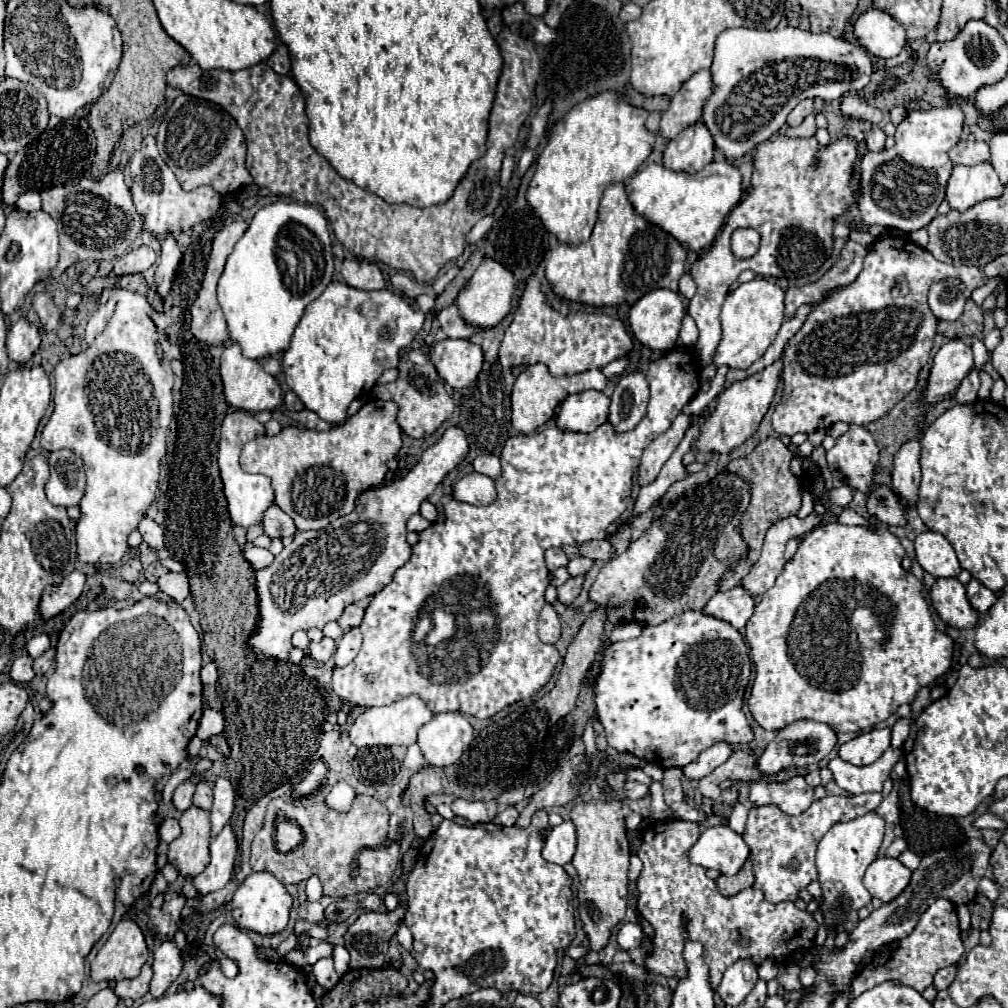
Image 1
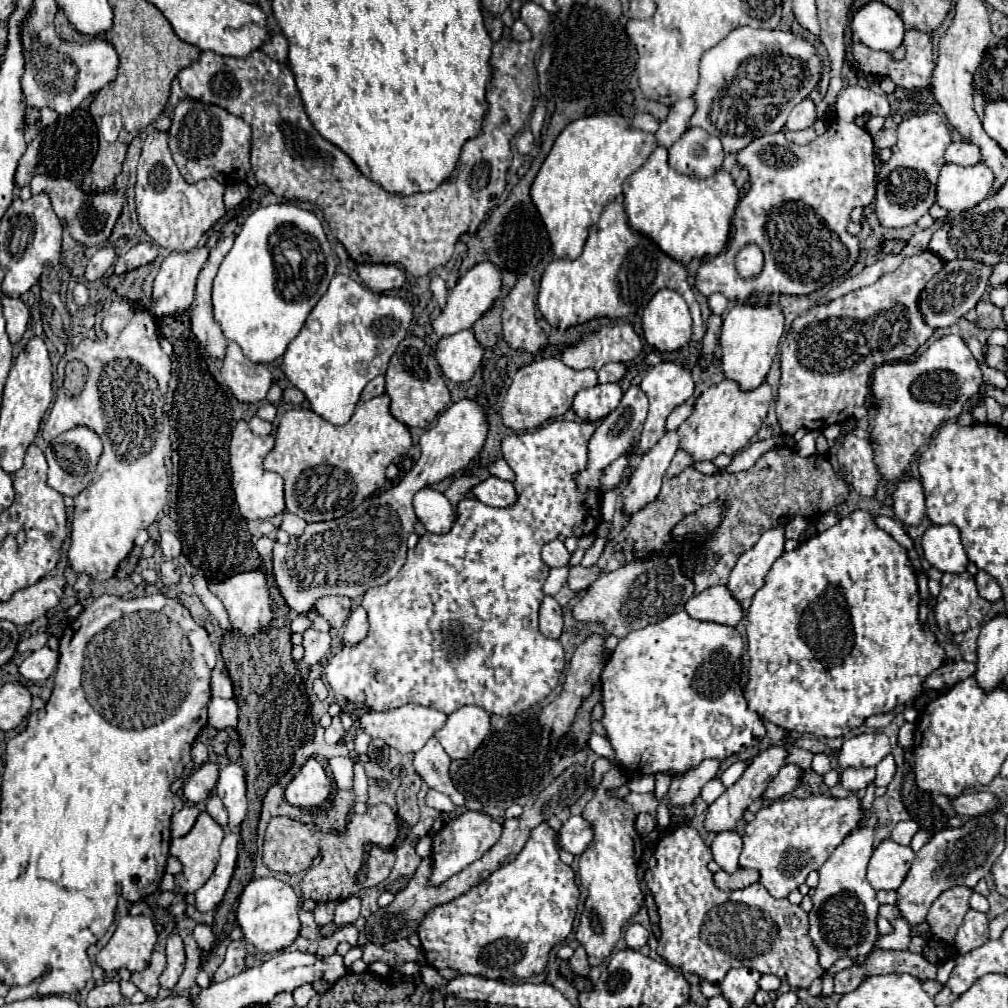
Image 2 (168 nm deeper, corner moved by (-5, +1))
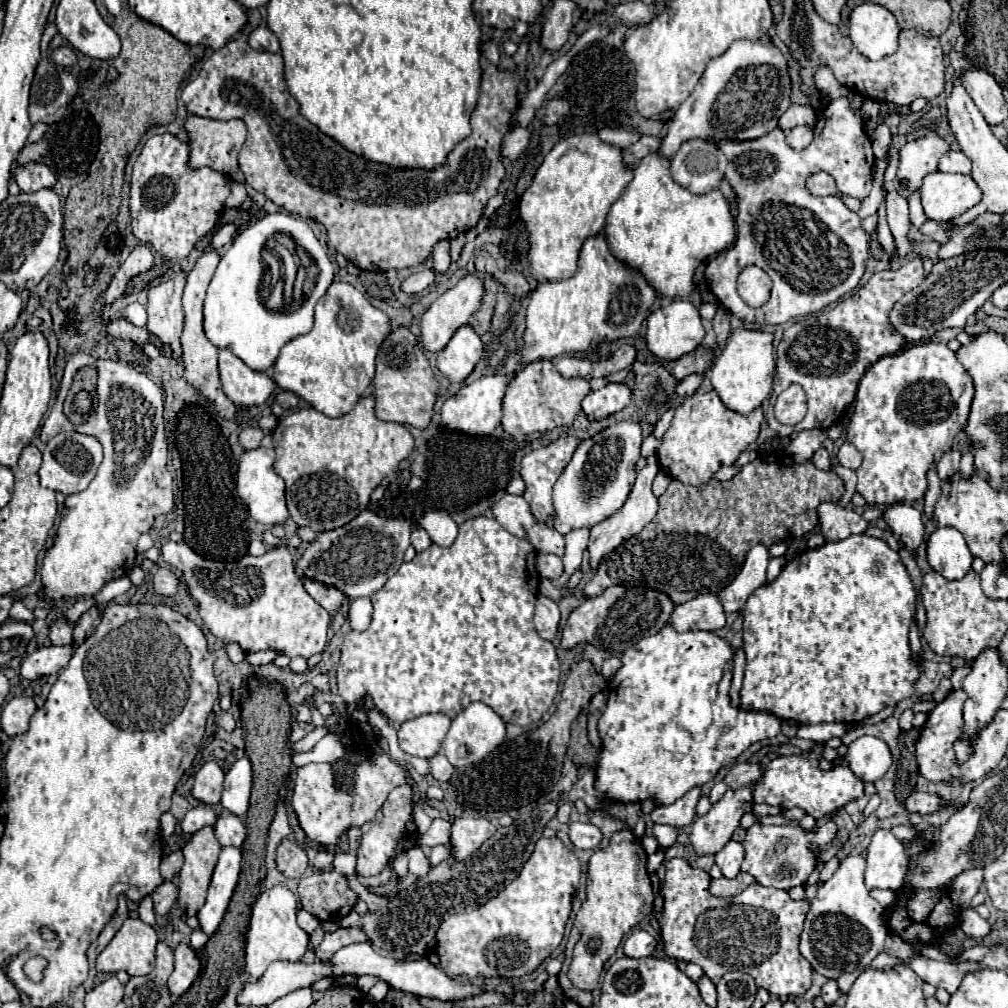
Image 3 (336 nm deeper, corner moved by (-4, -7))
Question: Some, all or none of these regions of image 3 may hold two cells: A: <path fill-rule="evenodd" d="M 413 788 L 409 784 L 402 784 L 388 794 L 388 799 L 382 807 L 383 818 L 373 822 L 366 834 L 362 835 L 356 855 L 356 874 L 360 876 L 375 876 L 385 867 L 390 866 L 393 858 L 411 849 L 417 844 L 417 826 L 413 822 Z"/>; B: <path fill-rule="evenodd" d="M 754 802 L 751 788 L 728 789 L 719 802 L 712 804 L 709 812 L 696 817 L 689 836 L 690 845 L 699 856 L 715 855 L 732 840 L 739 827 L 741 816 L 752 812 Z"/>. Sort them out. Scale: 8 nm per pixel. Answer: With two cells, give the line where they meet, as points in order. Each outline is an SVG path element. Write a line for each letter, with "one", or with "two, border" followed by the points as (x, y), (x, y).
A: one
B: one

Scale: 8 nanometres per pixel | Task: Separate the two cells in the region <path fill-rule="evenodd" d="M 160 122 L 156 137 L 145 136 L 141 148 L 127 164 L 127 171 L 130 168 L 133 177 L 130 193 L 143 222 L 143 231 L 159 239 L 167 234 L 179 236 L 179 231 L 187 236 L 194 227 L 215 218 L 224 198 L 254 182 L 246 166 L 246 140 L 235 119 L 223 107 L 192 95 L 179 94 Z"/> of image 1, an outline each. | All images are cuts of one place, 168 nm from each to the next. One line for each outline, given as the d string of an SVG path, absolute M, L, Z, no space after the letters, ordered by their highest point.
M181 93L167 108L160 122L156 134L156 147L184 191L208 186L213 187L223 198L229 198L231 194L254 182L246 166L246 140L243 131L220 105Z
M148 135L142 141L141 148L128 162L127 171L130 168L133 177L133 185L130 181L129 188L135 209L144 225L143 231L159 239L167 234L179 236L179 231L183 231L187 236L194 227L213 220L224 204L224 198L213 187L208 186L184 191L167 162L161 157L156 147L156 137Z

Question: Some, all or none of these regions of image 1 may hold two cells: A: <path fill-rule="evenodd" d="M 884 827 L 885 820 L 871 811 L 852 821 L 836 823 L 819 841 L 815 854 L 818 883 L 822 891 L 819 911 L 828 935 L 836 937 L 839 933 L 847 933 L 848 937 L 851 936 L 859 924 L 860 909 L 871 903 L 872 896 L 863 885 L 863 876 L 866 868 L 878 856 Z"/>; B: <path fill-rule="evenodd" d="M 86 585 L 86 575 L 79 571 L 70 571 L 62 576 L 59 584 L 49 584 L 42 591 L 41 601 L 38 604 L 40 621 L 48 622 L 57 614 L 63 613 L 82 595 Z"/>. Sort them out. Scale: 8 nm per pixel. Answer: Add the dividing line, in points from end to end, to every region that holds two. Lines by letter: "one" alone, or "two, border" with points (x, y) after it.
A: one
B: one

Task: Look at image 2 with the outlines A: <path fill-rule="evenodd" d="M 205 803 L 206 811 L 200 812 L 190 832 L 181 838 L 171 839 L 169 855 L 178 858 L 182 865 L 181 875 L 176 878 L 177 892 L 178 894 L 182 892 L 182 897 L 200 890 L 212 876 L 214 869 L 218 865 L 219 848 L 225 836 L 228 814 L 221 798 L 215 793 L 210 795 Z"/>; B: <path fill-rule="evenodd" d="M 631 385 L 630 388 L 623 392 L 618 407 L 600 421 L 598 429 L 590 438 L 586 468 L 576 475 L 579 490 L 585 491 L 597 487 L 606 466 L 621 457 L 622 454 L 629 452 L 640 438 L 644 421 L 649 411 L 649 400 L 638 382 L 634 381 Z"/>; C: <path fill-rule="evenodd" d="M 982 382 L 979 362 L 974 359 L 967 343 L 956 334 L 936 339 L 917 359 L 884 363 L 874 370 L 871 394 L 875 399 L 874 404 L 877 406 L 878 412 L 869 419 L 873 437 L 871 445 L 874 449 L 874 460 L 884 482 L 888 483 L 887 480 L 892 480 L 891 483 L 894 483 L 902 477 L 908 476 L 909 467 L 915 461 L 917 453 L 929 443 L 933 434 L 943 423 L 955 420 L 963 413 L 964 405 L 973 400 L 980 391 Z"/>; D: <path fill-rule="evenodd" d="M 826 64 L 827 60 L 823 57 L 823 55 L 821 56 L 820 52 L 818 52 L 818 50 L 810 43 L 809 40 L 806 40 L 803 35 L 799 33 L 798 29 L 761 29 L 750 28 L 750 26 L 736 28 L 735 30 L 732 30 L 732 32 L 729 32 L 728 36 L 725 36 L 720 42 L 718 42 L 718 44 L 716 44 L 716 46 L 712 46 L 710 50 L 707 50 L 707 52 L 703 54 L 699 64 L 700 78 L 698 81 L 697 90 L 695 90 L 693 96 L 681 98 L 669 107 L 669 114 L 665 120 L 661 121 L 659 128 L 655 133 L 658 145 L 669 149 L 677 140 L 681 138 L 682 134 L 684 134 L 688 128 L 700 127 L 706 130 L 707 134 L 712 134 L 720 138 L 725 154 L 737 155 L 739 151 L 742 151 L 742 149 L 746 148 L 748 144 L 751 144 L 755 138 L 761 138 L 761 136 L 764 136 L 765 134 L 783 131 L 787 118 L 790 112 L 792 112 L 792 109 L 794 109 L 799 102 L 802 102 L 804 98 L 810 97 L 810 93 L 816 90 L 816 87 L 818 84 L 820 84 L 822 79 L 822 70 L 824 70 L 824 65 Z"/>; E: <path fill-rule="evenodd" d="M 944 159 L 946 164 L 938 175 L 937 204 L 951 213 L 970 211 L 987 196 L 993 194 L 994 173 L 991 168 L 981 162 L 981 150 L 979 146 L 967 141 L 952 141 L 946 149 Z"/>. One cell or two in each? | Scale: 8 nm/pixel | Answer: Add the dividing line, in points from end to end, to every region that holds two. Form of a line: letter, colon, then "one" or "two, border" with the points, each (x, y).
A: two, border (207, 811), (215, 821), (225, 828)
B: one
C: one
D: two, border (694, 95), (694, 110), (689, 120), (690, 126)
E: two, border (980, 162), (973, 165), (947, 163)

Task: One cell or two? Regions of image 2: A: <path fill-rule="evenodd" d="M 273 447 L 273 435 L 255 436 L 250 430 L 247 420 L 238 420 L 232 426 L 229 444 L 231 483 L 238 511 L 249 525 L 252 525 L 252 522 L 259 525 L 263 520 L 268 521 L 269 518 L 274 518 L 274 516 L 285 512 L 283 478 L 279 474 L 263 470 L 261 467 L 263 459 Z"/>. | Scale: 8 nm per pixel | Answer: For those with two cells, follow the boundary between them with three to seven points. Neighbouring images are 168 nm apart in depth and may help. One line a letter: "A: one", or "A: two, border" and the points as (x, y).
A: one

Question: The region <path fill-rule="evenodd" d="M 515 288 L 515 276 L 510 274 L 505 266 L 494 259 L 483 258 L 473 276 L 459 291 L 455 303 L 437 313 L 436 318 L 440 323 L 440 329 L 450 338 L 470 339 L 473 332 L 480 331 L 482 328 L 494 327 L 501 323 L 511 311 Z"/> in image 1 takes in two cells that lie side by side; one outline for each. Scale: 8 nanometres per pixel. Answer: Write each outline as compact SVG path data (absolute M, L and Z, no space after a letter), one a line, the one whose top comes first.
M483 258L473 276L457 295L454 304L457 306L458 315L471 327L480 329L494 327L501 323L502 319L511 311L515 288L515 276L510 274L505 266L494 259Z
M455 304L448 305L445 309L441 309L441 311L437 313L436 318L440 323L440 329L450 338L470 339L473 332L480 331L480 328L467 325L467 323L459 317Z

